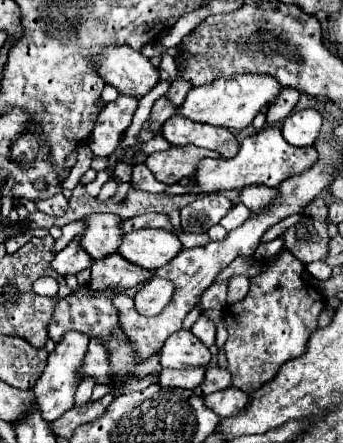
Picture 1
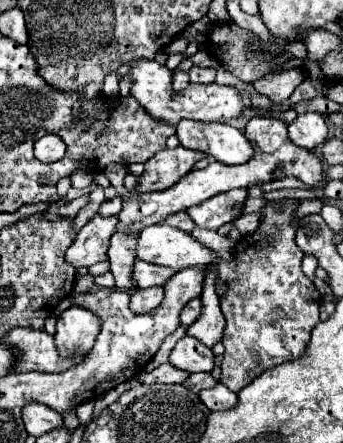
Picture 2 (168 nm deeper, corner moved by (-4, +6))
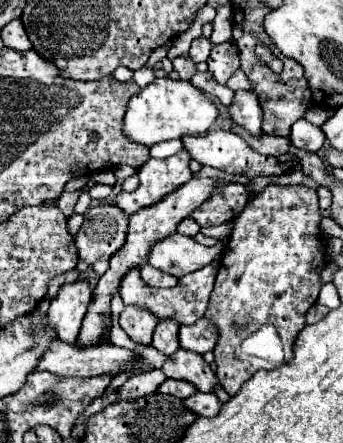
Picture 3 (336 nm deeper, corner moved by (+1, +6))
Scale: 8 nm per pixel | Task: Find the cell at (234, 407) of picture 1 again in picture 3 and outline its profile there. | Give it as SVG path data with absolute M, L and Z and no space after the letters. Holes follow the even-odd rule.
M196 391L194 395L186 397L184 405L188 405L188 409L204 417L216 417L222 409L222 401L214 393L202 393L202 391Z

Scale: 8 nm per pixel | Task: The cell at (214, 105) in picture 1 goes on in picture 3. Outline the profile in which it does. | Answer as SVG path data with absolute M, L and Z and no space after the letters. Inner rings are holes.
M156 77L140 93L132 95L128 101L128 111L124 117L124 133L128 139L152 147L154 143L180 139L182 133L206 133L218 117L218 107L190 81L174 81L170 77Z

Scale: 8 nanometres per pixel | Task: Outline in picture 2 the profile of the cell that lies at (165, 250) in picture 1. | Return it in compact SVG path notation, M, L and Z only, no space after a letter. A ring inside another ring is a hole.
M153 225L139 233L137 257L141 261L177 269L189 269L191 265L211 265L219 261L219 255L189 233L169 227L169 225Z

